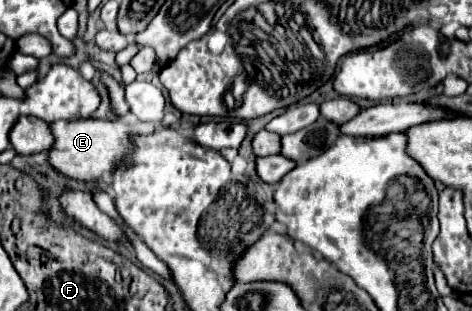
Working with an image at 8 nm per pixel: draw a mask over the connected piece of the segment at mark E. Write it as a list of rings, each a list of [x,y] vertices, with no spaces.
[[[58,120],[50,124],[50,130],[54,132],[54,144],[48,150],[48,162],[62,172],[68,178],[74,180],[86,180],[94,182],[98,180],[104,172],[112,172],[116,168],[118,158],[122,158],[126,152],[130,152],[130,140],[128,136],[132,132],[136,134],[148,134],[156,128],[152,122],[136,122],[136,126],[124,124],[122,120]]]

